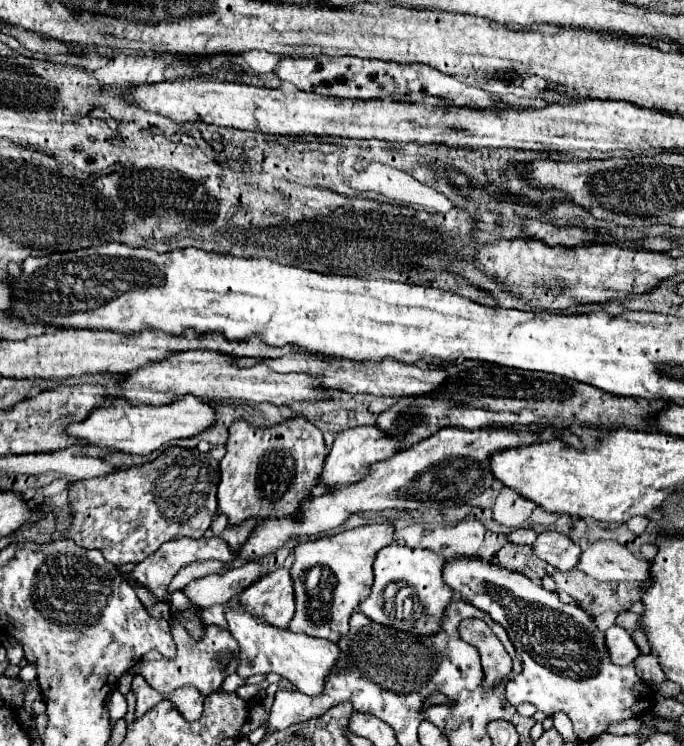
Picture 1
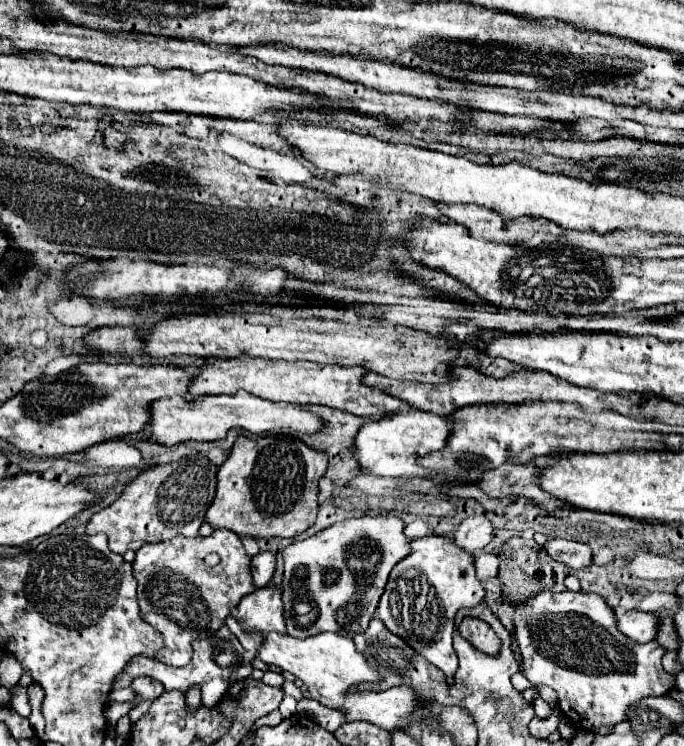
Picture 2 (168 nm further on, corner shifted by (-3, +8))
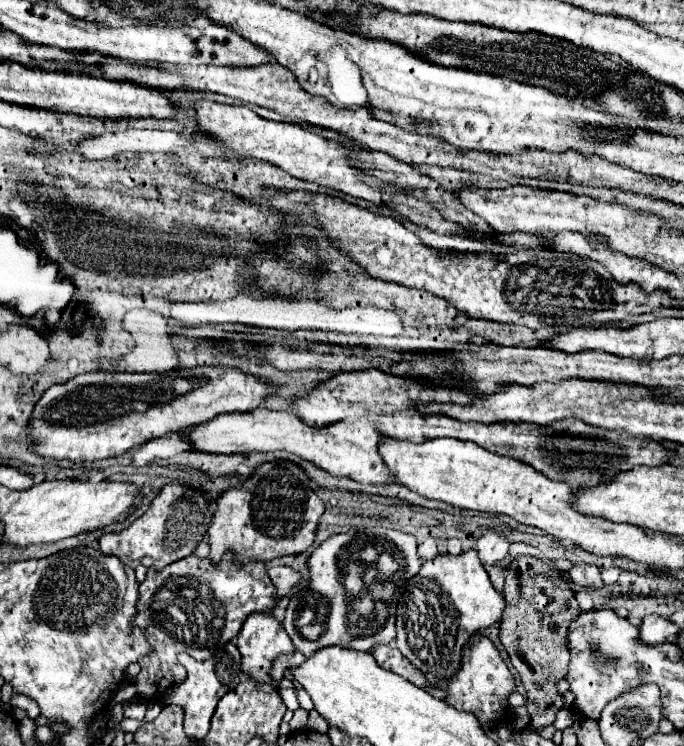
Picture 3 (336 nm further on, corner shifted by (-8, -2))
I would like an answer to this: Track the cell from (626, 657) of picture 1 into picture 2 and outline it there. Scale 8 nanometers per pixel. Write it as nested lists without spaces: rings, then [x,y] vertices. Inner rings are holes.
[[[631,610],[625,616],[617,620],[619,630],[627,634],[635,642],[651,642],[657,636],[659,630],[659,618],[657,614],[647,614],[641,610]]]

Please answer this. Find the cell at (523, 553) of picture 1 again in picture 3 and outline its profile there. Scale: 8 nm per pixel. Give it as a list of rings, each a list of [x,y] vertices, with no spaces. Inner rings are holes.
[[[516,556],[512,560],[502,594],[506,608],[500,622],[500,640],[526,688],[526,708],[532,716],[532,726],[542,728],[554,722],[556,712],[564,704],[554,684],[568,672],[568,626],[580,608],[570,582],[556,568],[534,556]]]

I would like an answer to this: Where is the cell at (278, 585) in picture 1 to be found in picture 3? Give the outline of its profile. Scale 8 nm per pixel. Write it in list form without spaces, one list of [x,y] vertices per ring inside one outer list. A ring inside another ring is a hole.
[[[254,612],[242,624],[236,636],[236,646],[242,654],[242,670],[254,680],[270,682],[268,670],[276,656],[292,654],[294,644],[282,630],[282,624],[266,612]]]

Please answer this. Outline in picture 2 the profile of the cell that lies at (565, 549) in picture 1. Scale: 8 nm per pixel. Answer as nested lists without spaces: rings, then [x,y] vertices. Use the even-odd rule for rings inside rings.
[[[553,538],[545,546],[547,554],[555,558],[557,562],[563,562],[565,566],[577,570],[577,568],[587,568],[591,564],[593,552],[587,544],[573,542],[573,540],[563,540],[563,538]]]

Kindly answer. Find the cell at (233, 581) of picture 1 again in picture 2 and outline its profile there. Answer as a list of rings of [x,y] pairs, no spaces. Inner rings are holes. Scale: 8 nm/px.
[[[259,552],[257,556],[253,556],[255,566],[251,568],[253,574],[253,582],[257,588],[265,588],[269,586],[273,574],[275,574],[275,554],[271,552]]]

